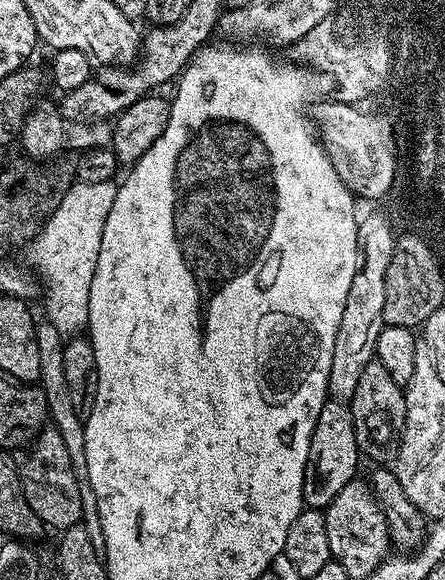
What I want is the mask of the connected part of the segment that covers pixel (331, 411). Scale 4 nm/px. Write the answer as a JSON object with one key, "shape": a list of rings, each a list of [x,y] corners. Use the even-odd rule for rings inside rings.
{"shape":[[[326,401],[323,412],[319,412],[319,420],[311,436],[309,459],[303,480],[303,496],[305,506],[309,508],[324,508],[347,488],[347,484],[358,477],[357,458],[359,451],[355,440],[352,409],[344,402]]]}

